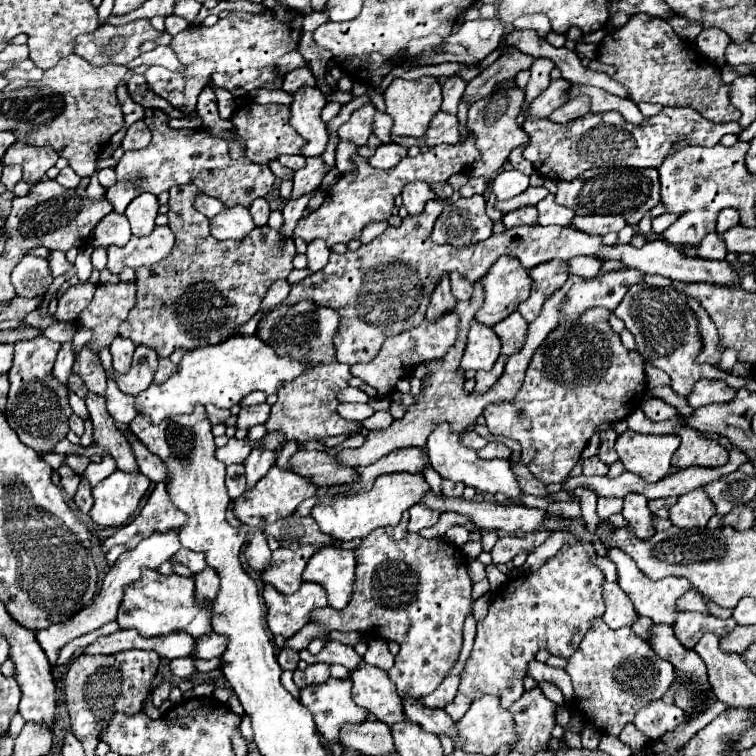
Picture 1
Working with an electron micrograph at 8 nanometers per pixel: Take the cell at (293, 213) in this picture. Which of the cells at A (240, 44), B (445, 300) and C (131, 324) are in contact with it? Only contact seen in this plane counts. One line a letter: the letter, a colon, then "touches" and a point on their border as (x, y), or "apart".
A: apart
B: apart
C: touches (284, 236)

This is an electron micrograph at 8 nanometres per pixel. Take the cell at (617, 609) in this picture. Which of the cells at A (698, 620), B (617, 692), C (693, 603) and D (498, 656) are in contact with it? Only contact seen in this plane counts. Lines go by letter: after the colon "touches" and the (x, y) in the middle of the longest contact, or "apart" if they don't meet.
A: apart
B: touches (610, 626)
C: apart
D: touches (602, 597)

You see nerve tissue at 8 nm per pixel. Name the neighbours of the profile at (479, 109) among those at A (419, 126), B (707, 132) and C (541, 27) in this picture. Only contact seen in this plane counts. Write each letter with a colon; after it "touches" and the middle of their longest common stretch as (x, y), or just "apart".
A: apart
B: touches (527, 134)
C: apart

